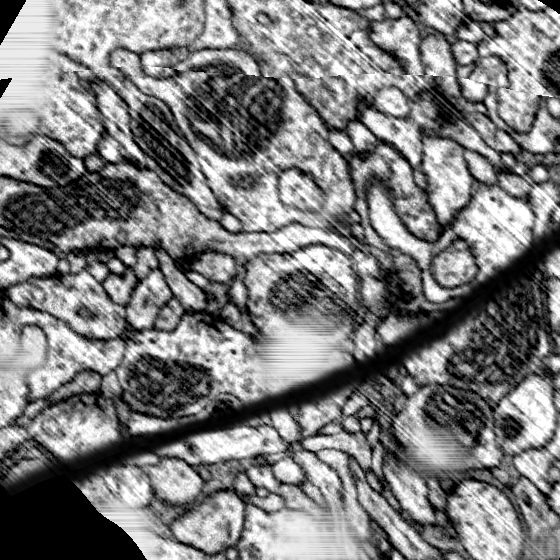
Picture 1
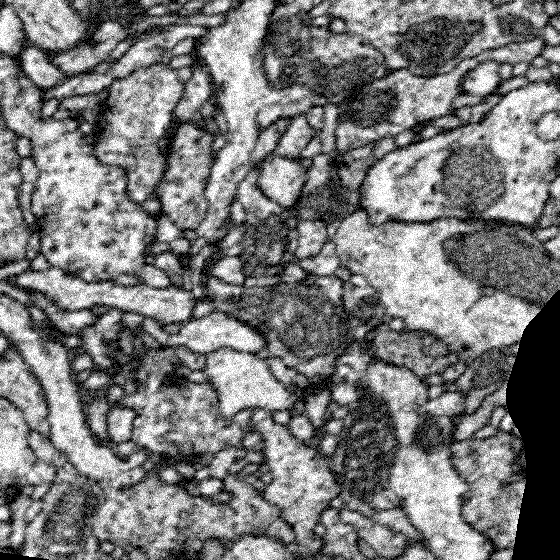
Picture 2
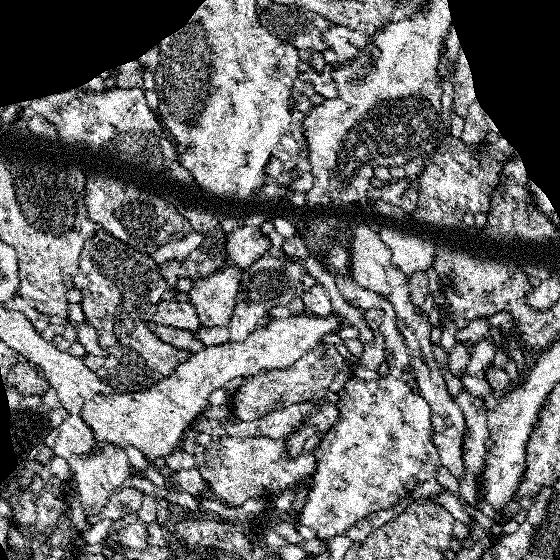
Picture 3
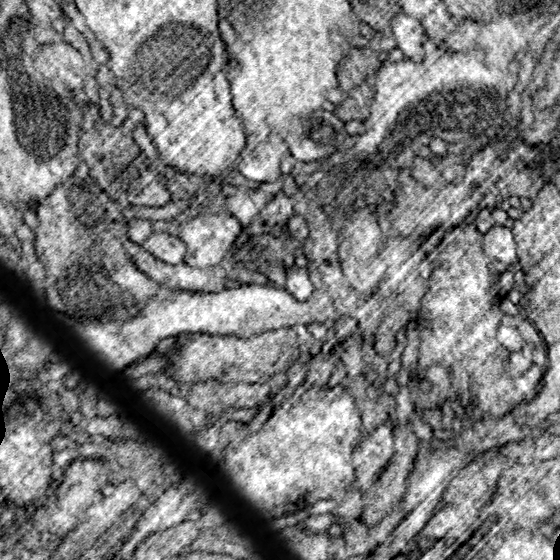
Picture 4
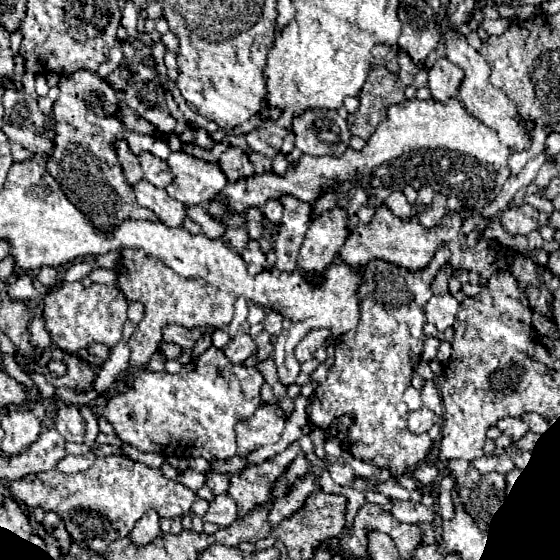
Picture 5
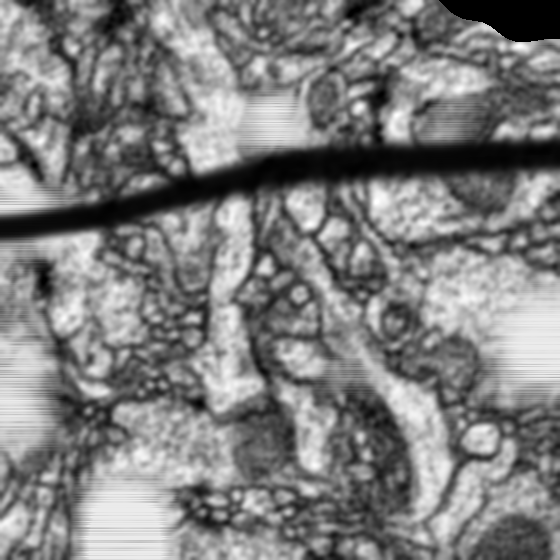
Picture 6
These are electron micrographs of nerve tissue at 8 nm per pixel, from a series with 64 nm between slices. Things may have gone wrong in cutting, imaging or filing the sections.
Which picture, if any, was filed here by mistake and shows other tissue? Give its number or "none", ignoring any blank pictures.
1

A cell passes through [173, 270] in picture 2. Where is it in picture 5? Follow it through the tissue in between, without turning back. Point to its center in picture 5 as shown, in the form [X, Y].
[240, 349]

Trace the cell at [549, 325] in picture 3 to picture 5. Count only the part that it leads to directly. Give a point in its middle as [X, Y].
[373, 369]

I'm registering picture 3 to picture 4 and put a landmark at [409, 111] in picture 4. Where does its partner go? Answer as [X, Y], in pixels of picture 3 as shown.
[345, 148]

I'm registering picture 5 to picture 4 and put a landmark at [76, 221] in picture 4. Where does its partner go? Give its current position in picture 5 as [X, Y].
[89, 106]

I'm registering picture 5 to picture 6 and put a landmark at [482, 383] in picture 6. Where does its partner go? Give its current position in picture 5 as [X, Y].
[395, 61]

